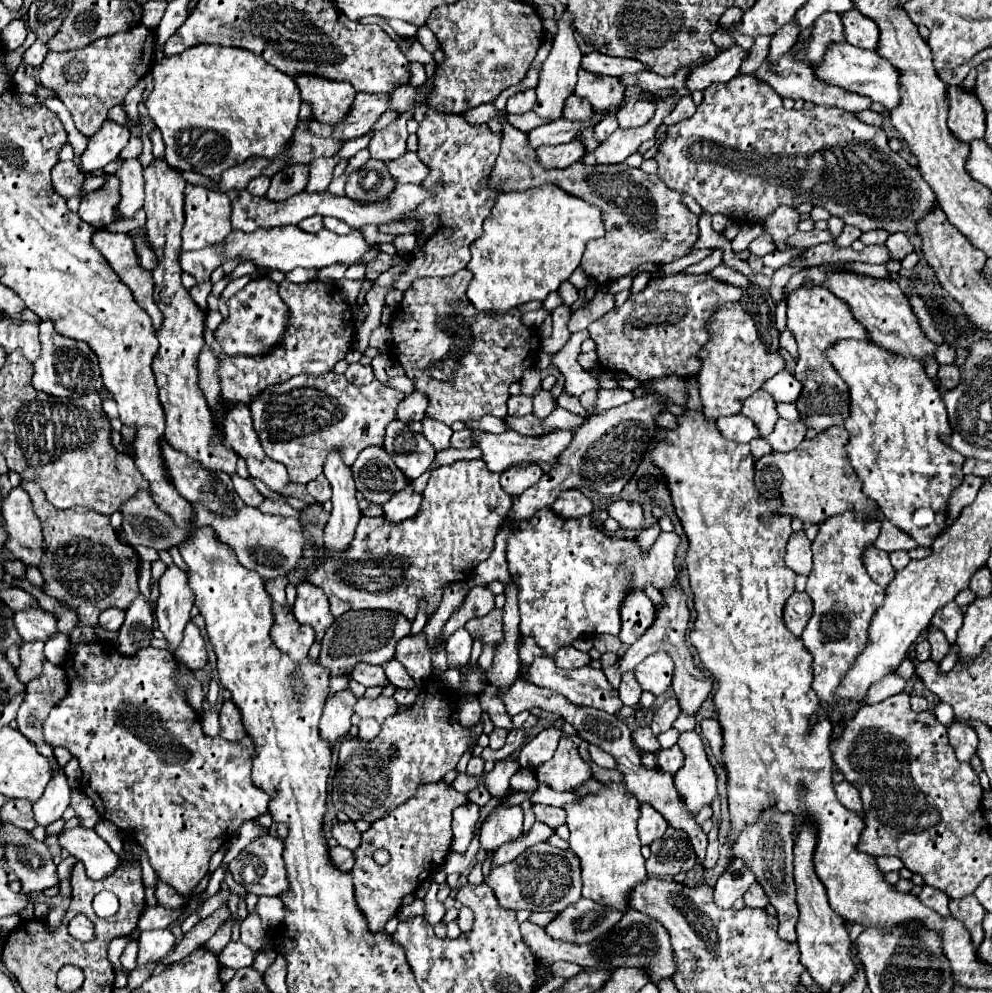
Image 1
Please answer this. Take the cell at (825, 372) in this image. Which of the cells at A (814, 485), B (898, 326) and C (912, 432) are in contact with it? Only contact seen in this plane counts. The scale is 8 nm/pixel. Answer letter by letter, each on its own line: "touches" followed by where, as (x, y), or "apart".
A: touches (830, 427)
B: touches (850, 311)
C: touches (838, 373)

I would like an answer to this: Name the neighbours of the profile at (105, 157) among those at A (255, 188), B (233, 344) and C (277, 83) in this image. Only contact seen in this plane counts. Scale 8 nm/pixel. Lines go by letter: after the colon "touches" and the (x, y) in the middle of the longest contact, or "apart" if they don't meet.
A: apart
B: apart
C: apart

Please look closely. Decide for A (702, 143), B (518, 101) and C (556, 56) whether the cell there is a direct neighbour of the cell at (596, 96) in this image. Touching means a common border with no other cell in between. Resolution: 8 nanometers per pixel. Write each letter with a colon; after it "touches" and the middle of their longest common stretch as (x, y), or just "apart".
A: apart
B: apart
C: touches (577, 80)

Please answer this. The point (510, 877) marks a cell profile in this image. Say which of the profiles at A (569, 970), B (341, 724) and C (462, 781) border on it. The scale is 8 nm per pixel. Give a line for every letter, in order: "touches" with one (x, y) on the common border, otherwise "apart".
A: apart
B: apart
C: apart

